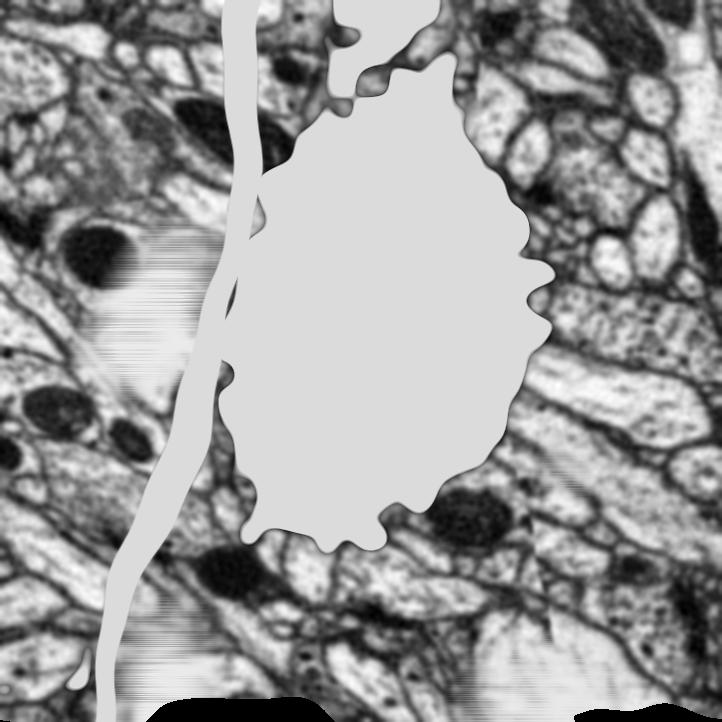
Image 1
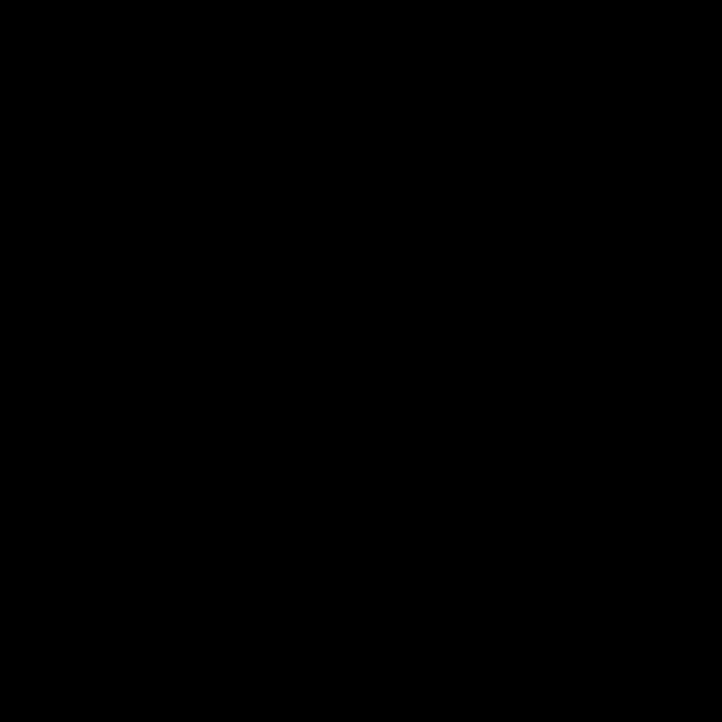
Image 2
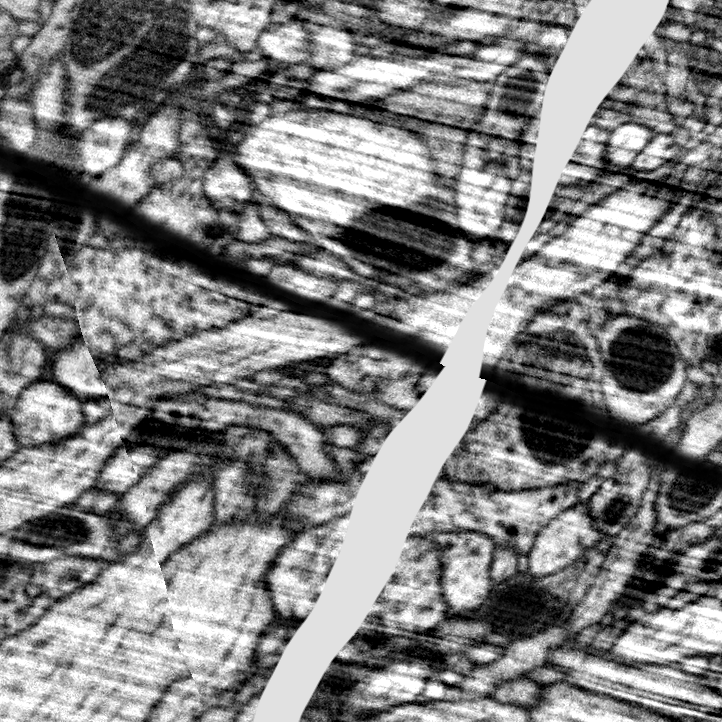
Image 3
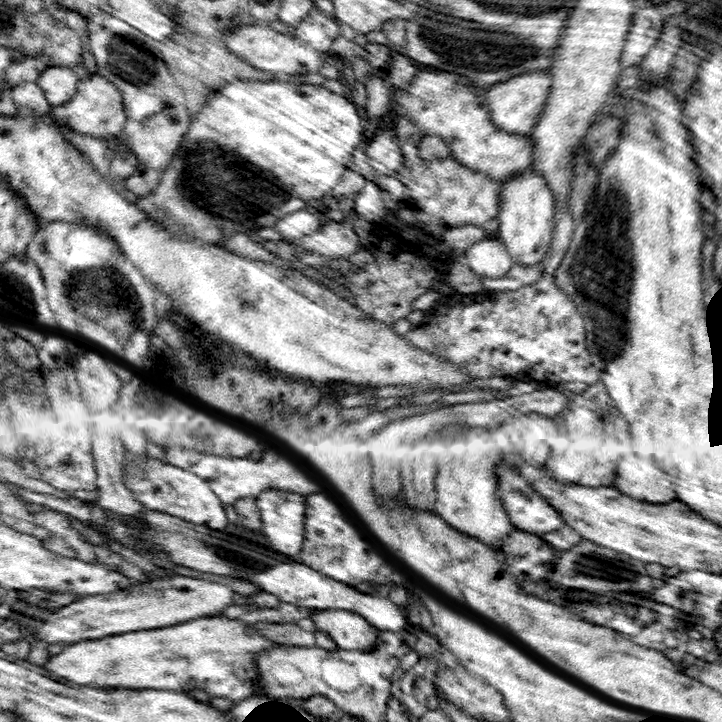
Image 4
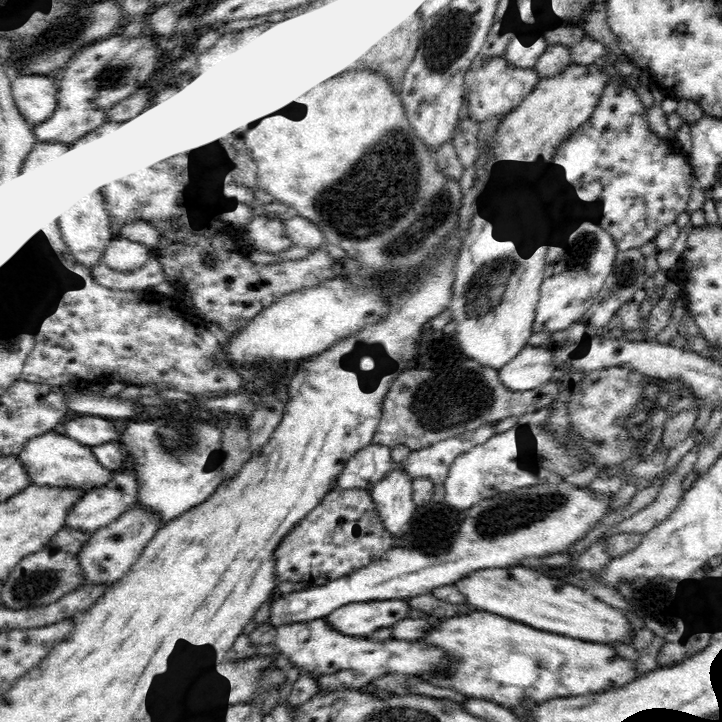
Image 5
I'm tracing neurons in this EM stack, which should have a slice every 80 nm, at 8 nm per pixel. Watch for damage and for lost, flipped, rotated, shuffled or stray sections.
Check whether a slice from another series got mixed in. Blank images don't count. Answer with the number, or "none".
none

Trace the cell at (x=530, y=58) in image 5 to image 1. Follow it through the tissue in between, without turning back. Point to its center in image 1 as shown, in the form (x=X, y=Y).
(x=167, y=62)

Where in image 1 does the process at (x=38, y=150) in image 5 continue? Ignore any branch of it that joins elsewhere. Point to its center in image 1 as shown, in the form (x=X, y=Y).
(x=654, y=239)

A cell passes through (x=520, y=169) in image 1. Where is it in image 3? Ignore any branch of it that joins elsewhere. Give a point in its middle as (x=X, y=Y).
(x=228, y=189)

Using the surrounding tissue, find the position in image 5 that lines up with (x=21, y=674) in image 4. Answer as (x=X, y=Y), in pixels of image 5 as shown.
(x=674, y=681)

